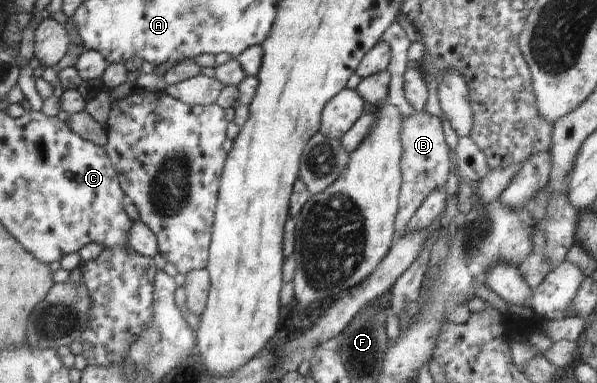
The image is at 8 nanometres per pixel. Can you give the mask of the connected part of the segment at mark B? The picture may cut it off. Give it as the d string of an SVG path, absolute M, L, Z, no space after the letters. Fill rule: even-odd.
M426 110L414 112L414 115L402 116L400 132L403 154L401 158L401 188L399 191L399 208L394 222L394 239L405 233L406 224L412 214L422 205L423 199L434 190L443 189L453 166L448 152L450 148L444 140L440 117L430 115Z

